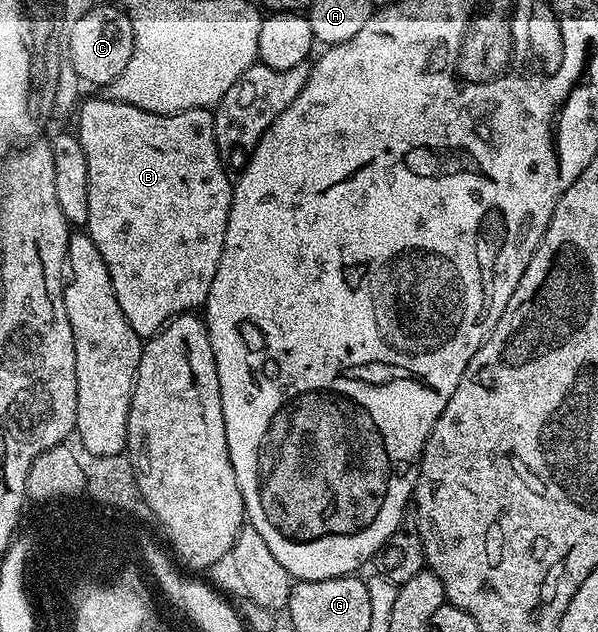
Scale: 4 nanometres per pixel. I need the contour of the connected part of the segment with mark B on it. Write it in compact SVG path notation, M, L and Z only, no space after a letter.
M103 96L90 98L79 108L76 133L80 140L80 148L84 148L84 160L88 160L88 220L84 227L85 233L90 235L96 248L100 248L104 264L108 264L108 276L112 276L112 288L116 292L116 300L120 300L120 312L124 312L124 320L132 324L132 332L136 332L139 338L149 340L178 315L205 307L212 280L216 280L216 268L224 252L224 236L228 228L234 188L231 175L222 165L216 148L214 115L209 109L185 110L179 114L153 114L140 108L132 108L132 104L116 102L109 96Z

